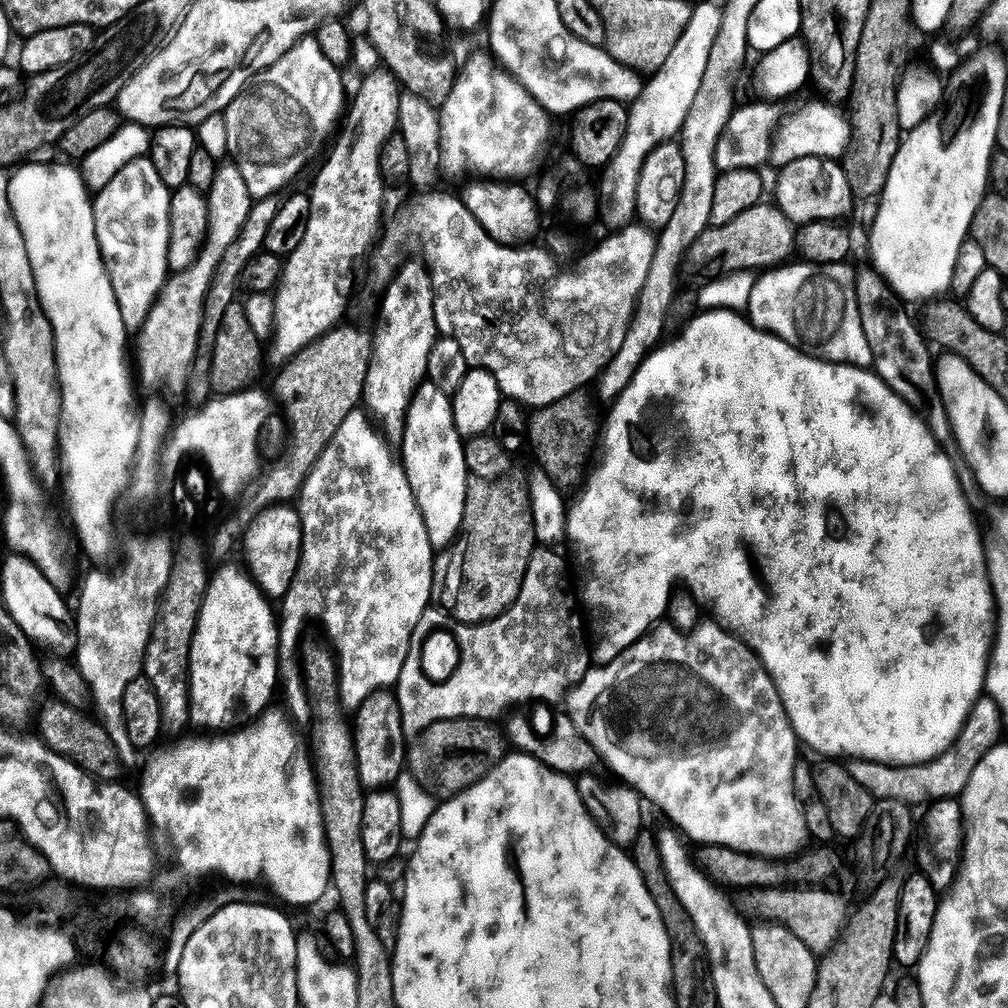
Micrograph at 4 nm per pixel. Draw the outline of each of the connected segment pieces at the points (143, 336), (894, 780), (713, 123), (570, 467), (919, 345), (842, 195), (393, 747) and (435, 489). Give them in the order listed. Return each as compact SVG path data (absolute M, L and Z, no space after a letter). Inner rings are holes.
M234 162L221 163L217 167L215 180L209 188L206 199L208 234L198 259L186 271L177 272L169 277L150 315L147 316L147 322L138 334L142 376L148 382L160 380L170 382L174 388L185 387L191 376L192 364L196 359L197 346L200 342L205 296L209 284L216 273L218 262L225 257L226 250L237 240L255 204L249 184Z
M1005 717L996 720L967 720L963 733L952 747L947 748L937 760L929 764L883 764L873 760L853 759L850 764L854 778L875 797L877 801L896 800L905 806L924 804L937 800L951 800L963 797L966 786L970 782L970 774L986 758L990 749L1001 743L1000 731L1006 726Z
M716 104L716 108L708 108L708 116L700 116L700 112L704 112L704 108L696 108L696 112L687 109L687 113L692 115L692 124L684 124L682 139L679 141L682 154L686 158L686 182L682 186L682 198L678 198L678 206L674 209L670 222L659 229L654 262L650 262L646 286L642 286L640 297L636 300L636 313L628 324L626 342L622 342L622 350L614 354L614 358L604 367L598 378L600 394L607 402L616 401L624 393L634 374L644 365L644 359L652 355L665 339L664 323L667 322L668 311L676 300L676 274L680 270L680 263L683 260L685 263L696 239L708 231L712 224L714 186L718 175L716 147L733 113L728 108L720 108L720 104Z
M586 394L568 395L546 408L537 409L528 424L528 440L534 446L539 467L558 484L563 483L563 479L570 482L585 477L594 444L597 445L600 438L600 421Z
M867 266L868 268L860 268L856 273L856 290L857 290L857 300L858 300L858 308L861 311L862 318L862 328L866 332L866 339L870 342L870 348L873 351L873 364L872 368L874 369L877 376L880 376L886 382L886 386L890 386L890 390L894 390L896 394L898 394L902 399L907 401L912 408L916 409L919 415L923 416L925 420L928 421L928 429L930 429L933 434L935 434L937 440L941 442L951 441L953 439L953 433L951 428L951 423L948 421L947 410L944 409L943 399L940 397L940 390L936 380L936 373L938 371L937 365L934 363L934 356L932 360L932 352L933 349L930 347L929 341L926 339L921 325L919 323L916 324L912 321L912 316L907 312L905 305L902 303L899 296L893 292L892 287L886 283L883 276L880 275L879 272L876 271L875 267Z
M822 157L799 158L779 169L778 176L775 201L793 225L803 226L819 220L840 222L845 219L843 216L851 214L854 197L843 163Z
M379 690L363 700L360 713L354 716L354 735L357 752L358 774L363 787L368 790L384 790L403 773L406 768L406 740L404 744L404 723L406 717L401 701L396 700L392 690Z
M430 382L420 385L408 411L403 448L404 473L410 482L410 490L414 490L418 510L422 510L432 547L436 550L451 549L464 521L470 473L464 453L465 441L456 428L453 397L449 393L438 390L438 386Z

